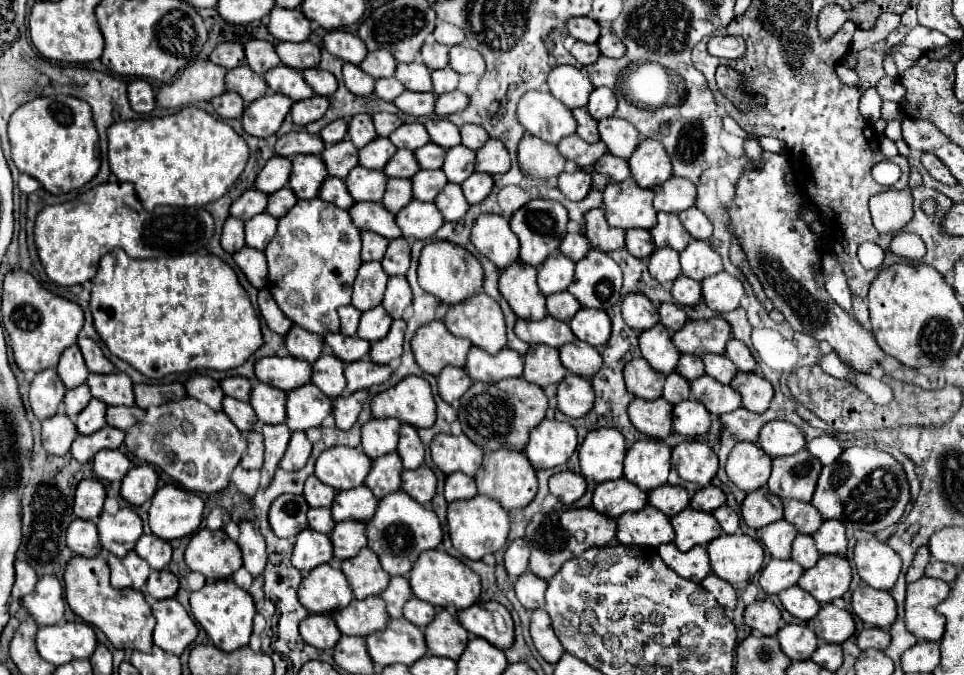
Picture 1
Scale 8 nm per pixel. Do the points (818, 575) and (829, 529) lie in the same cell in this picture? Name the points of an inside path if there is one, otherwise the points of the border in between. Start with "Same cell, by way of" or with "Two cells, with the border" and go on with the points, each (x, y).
Two cells, with the border (821, 555), (834, 554), (839, 556), (845, 556)

